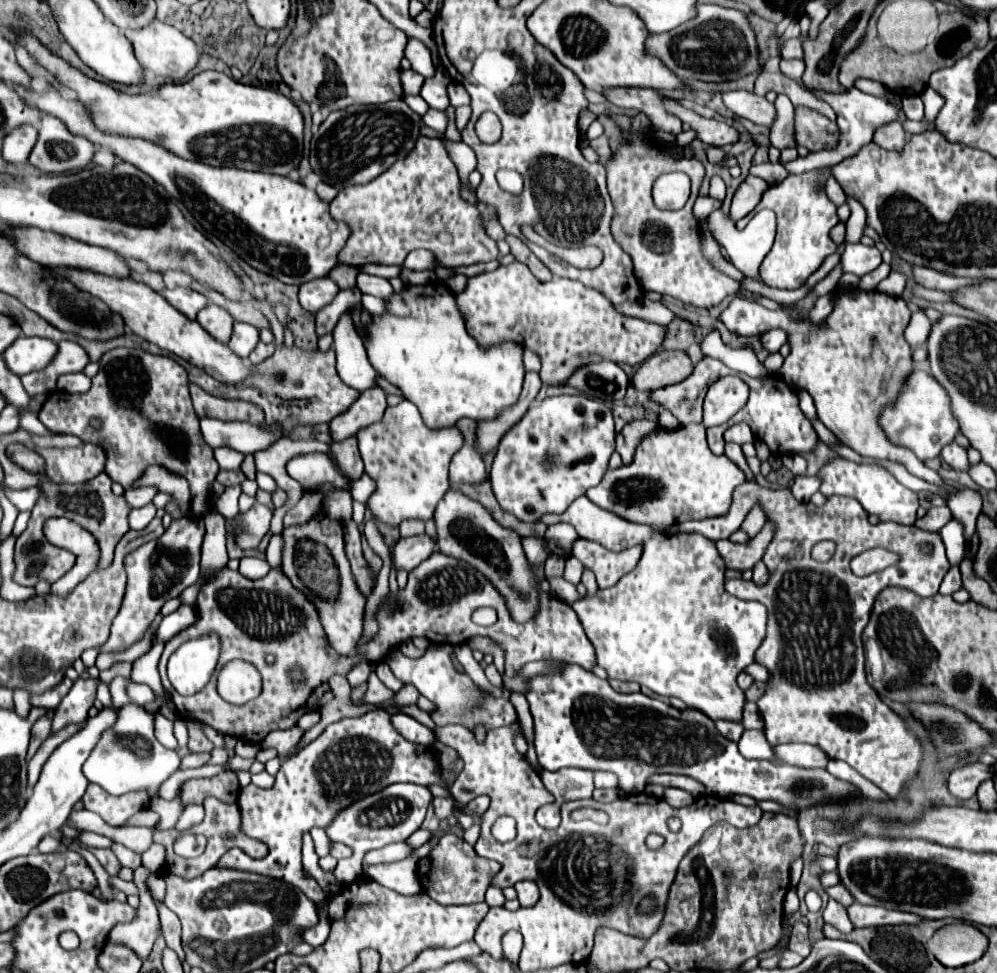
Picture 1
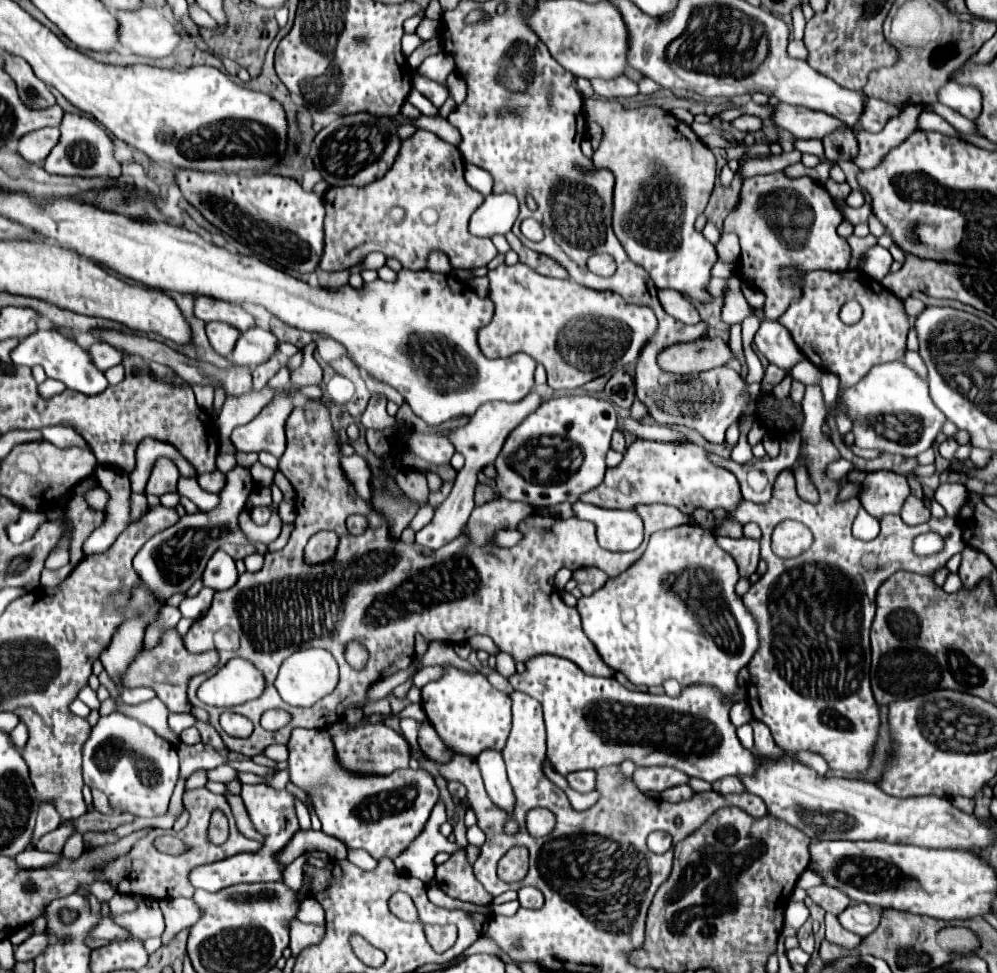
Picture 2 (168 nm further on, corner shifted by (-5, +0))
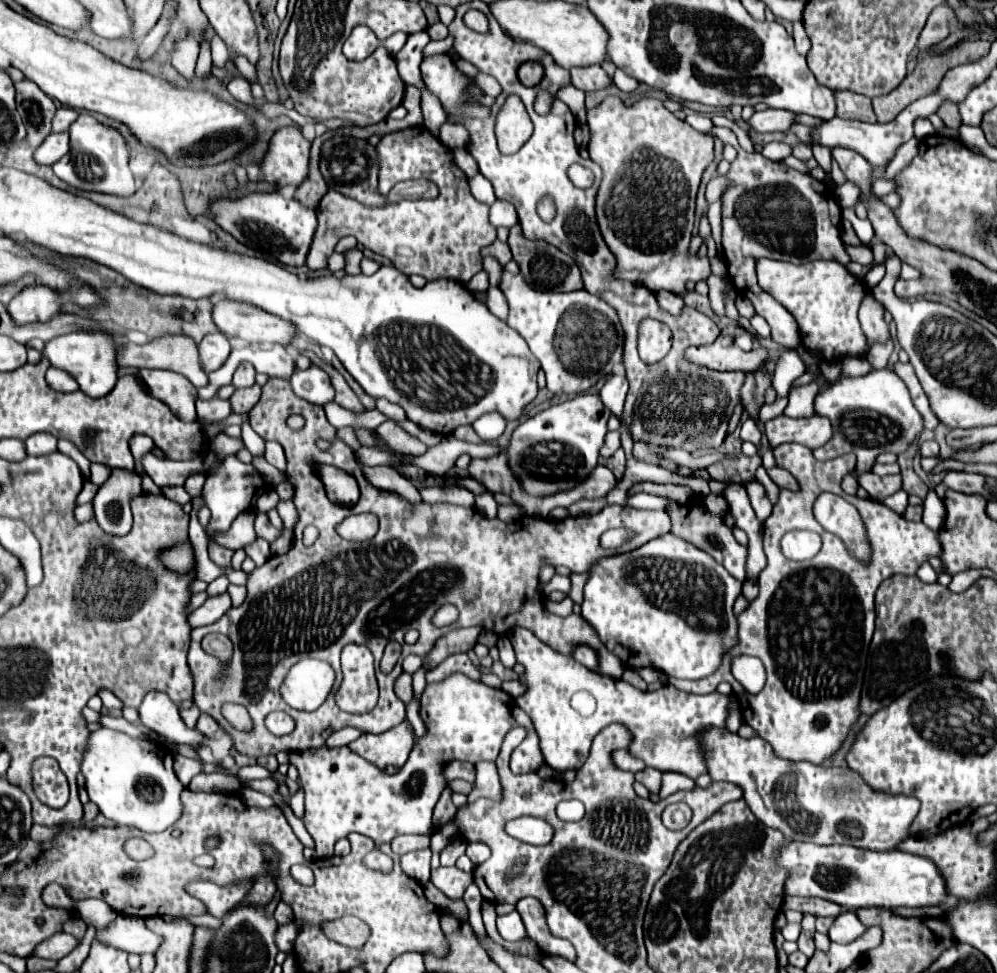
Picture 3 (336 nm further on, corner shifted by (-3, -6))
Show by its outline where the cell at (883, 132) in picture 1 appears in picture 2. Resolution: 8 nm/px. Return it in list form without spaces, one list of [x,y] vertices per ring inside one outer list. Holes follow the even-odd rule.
[[[869,98],[865,112],[861,116],[861,124],[871,132],[881,132],[891,118],[899,116],[899,112],[901,110],[895,104],[889,104],[889,102],[883,102],[877,98]]]

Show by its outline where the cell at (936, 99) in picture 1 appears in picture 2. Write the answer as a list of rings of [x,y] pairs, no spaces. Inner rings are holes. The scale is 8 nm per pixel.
[[[947,82],[945,86],[941,86],[941,90],[937,90],[937,98],[941,104],[957,110],[969,120],[977,118],[981,112],[981,94],[969,86],[965,88],[955,82]]]

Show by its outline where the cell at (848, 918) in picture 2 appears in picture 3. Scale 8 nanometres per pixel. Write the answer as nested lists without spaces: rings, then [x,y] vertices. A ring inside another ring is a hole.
[[[843,912],[835,918],[835,922],[831,924],[827,936],[831,942],[837,942],[837,944],[849,944],[853,940],[857,940],[867,928],[859,922],[857,914],[855,912]]]

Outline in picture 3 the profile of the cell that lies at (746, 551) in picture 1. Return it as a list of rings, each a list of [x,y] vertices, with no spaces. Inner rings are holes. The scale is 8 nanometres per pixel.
[[[695,496],[691,498],[689,502],[681,504],[681,502],[675,502],[671,498],[669,500],[669,506],[667,506],[667,514],[671,518],[671,534],[673,536],[679,536],[681,540],[687,540],[691,544],[695,544],[697,548],[701,548],[703,552],[707,552],[709,556],[713,556],[719,564],[723,564],[727,568],[727,572],[731,576],[735,576],[737,580],[745,580],[745,558],[747,558],[747,548],[741,546],[735,536],[733,536],[733,528],[727,526],[723,522],[723,518],[711,514],[703,502],[703,498]]]

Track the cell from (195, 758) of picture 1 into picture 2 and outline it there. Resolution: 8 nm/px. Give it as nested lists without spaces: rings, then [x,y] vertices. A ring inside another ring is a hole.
[[[201,742],[193,744],[193,746],[181,744],[181,746],[177,746],[177,750],[179,750],[179,758],[181,758],[181,770],[179,770],[181,778],[189,778],[197,770],[209,770],[219,764],[225,764],[225,760],[221,758],[221,754],[217,750],[213,750],[207,744],[201,744]]]

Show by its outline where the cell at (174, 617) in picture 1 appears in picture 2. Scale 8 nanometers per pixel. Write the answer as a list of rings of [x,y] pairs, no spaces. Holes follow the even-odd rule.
[[[203,588],[195,598],[185,598],[185,600],[179,604],[181,616],[183,616],[183,618],[189,618],[189,620],[197,620],[199,616],[203,616],[205,610],[211,606],[213,594],[215,594],[215,590]]]

